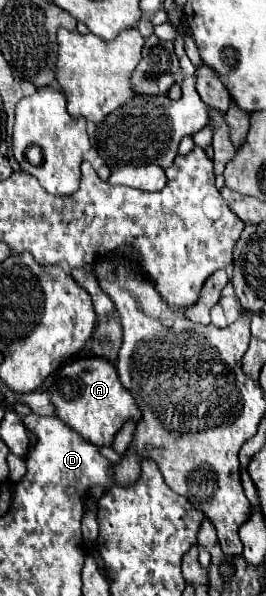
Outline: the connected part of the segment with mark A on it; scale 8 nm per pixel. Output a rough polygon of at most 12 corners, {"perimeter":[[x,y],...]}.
{"perimeter":[[102,357],[66,363],[56,417],[98,447],[142,415]]}

